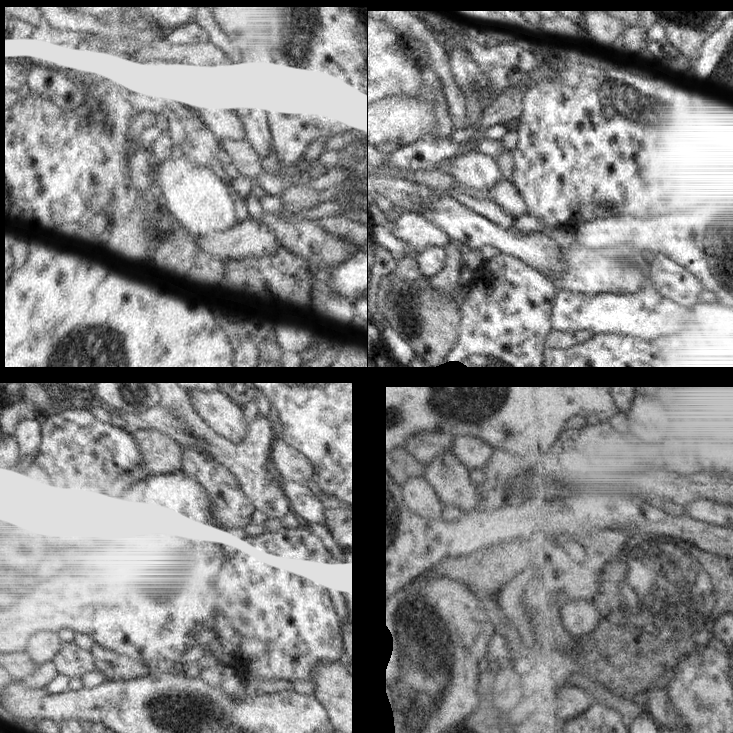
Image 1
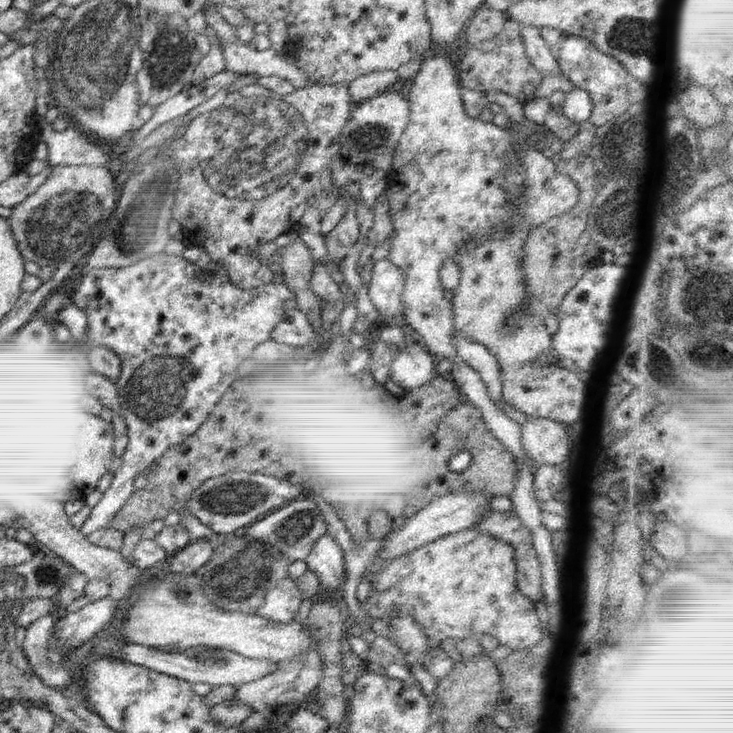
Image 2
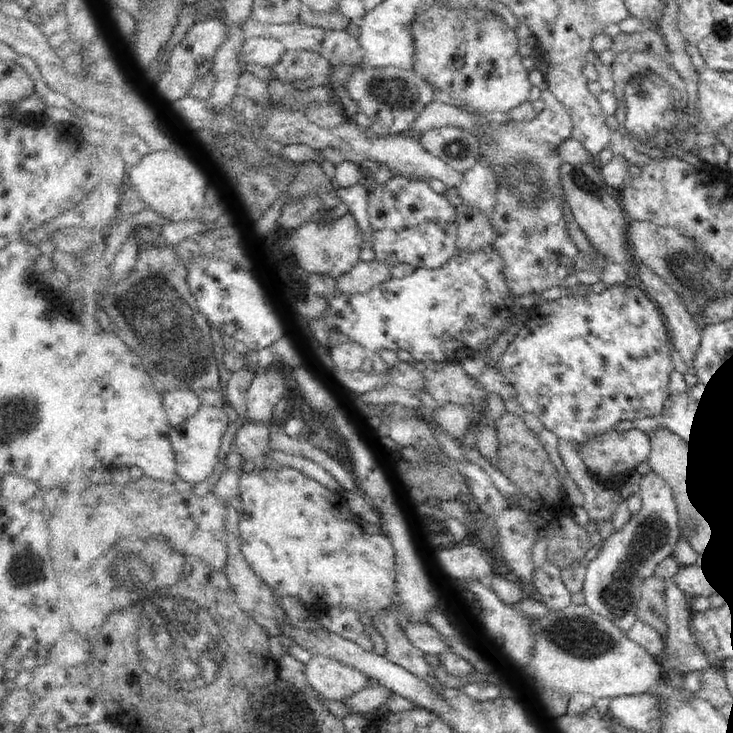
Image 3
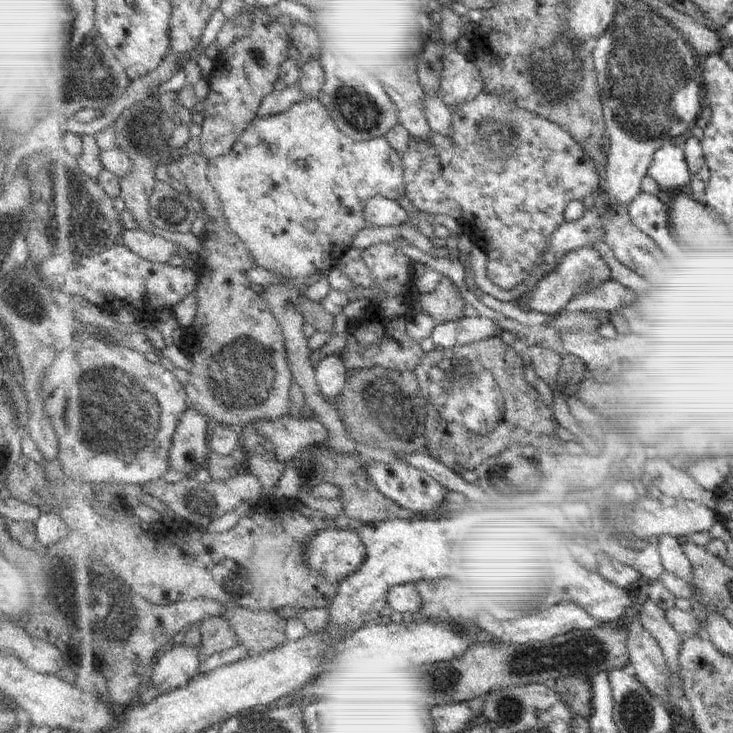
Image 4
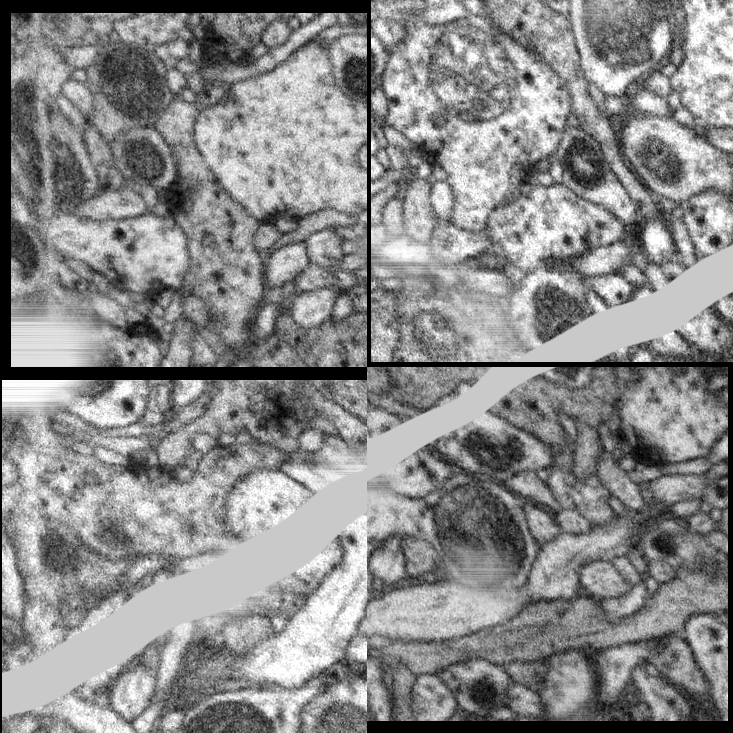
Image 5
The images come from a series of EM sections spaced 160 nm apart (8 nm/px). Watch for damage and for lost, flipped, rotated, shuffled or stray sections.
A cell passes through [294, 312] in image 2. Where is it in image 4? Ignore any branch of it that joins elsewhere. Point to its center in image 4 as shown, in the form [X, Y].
[582, 266]

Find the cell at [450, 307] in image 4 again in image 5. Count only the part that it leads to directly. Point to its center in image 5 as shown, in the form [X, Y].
[420, 219]

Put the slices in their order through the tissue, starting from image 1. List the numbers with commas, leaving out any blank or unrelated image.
1, 3, 2, 5, 4

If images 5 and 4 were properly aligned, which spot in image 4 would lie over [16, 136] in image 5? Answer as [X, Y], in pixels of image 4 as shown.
[34, 185]

